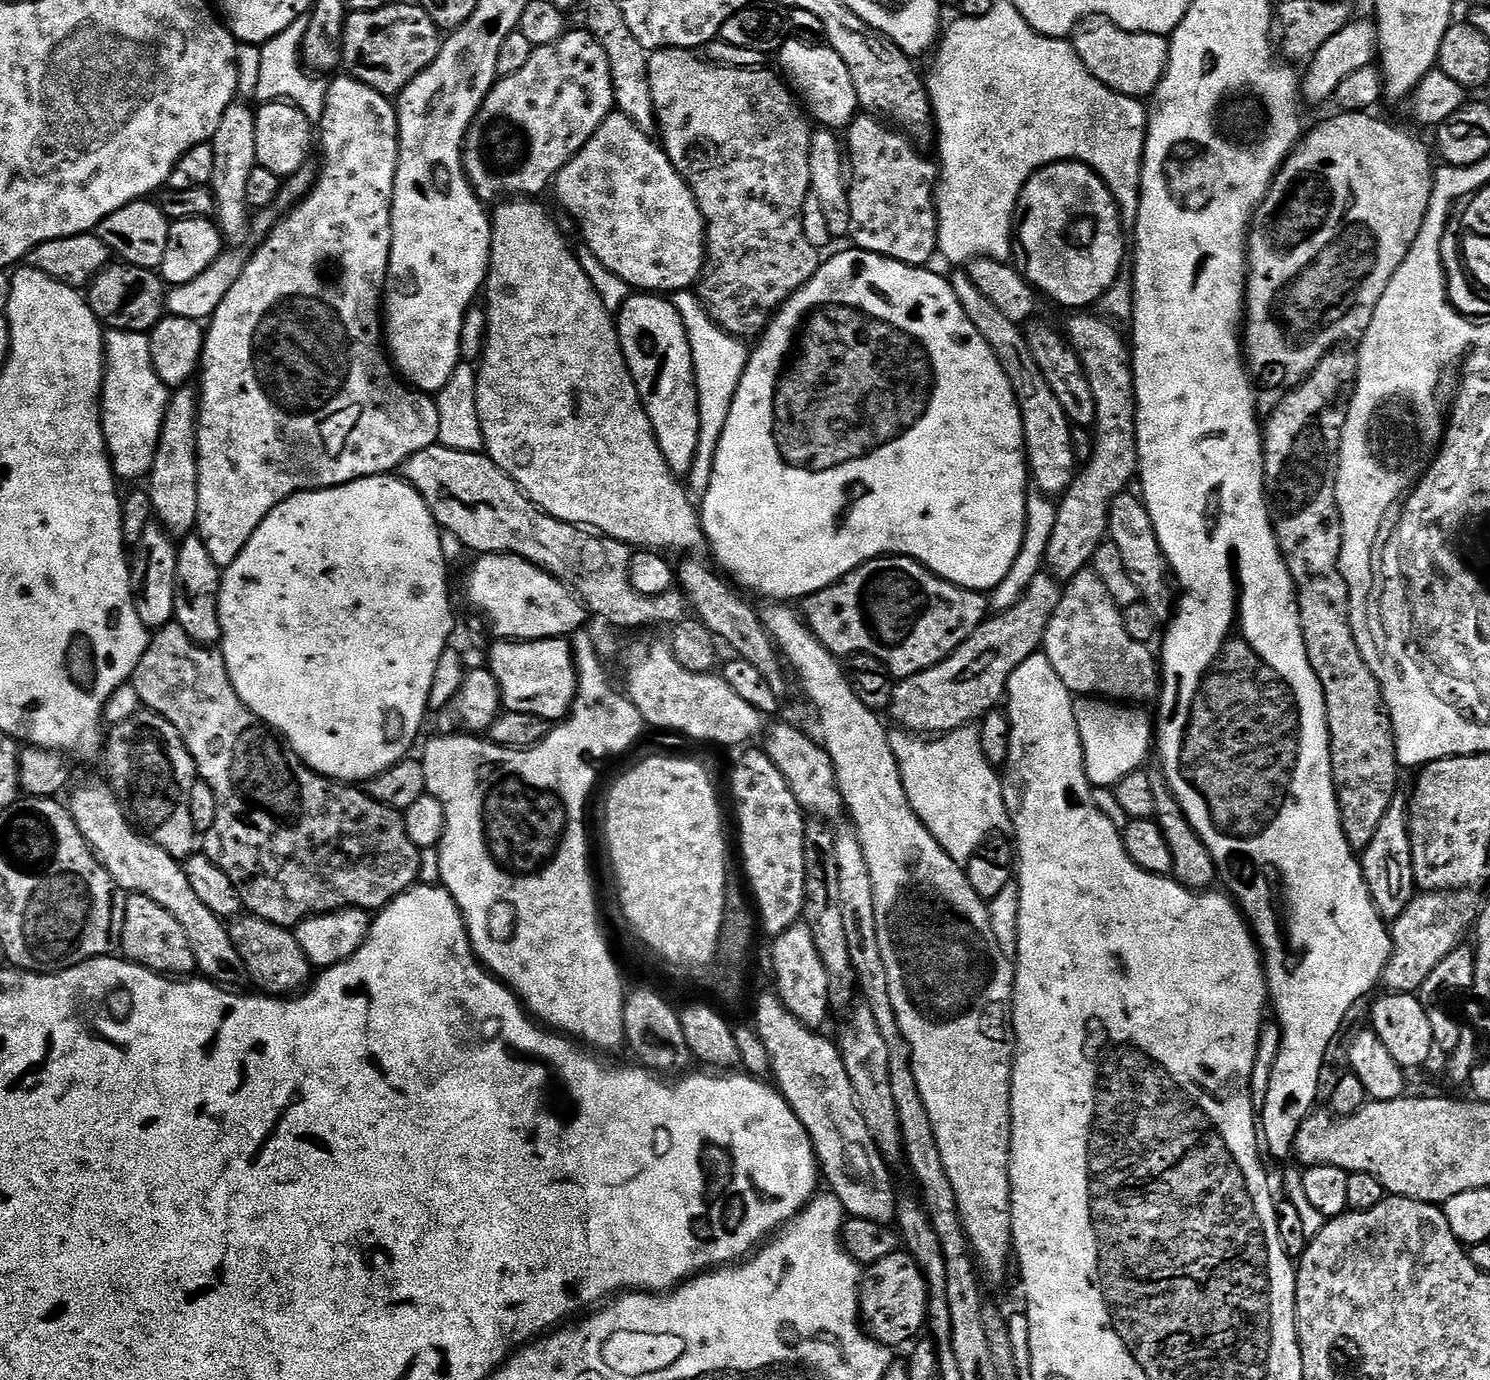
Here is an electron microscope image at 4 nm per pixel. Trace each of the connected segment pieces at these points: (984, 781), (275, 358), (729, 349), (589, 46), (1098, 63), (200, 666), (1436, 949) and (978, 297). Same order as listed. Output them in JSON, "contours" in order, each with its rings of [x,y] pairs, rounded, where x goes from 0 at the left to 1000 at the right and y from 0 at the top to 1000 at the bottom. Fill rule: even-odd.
{"contours":[[[[648,526],[630,535],[618,535],[611,530],[601,529],[597,533],[596,537],[600,543],[605,570],[613,590],[616,590],[621,601],[624,601],[626,607],[631,611],[632,616],[635,616],[635,619],[638,619],[641,626],[649,627],[653,619],[664,611],[663,606],[668,603],[679,603],[679,593],[677,592],[677,585],[674,580],[672,562],[664,552],[662,552],[662,546],[659,546],[657,527]]],[[[234,54],[228,54],[225,56],[225,57],[226,57],[226,59],[223,57],[220,62],[219,80],[216,83],[213,91],[213,107],[214,109],[215,107],[217,109],[217,117],[215,117],[215,122],[213,121],[213,127],[211,133],[209,135],[209,138],[194,153],[196,154],[189,162],[187,160],[183,167],[179,169],[178,174],[180,175],[170,186],[168,186],[168,188],[164,191],[160,204],[157,204],[157,207],[154,207],[154,213],[152,213],[152,216],[149,216],[146,225],[144,227],[138,238],[137,260],[133,270],[133,276],[134,275],[134,278],[133,278],[134,299],[133,300],[133,375],[132,376],[132,386],[136,390],[136,393],[138,393],[138,399],[141,399],[141,404],[144,404],[144,407],[149,413],[155,410],[157,404],[160,404],[160,401],[162,401],[162,399],[165,396],[165,393],[168,393],[170,384],[173,384],[174,379],[185,370],[189,362],[195,361],[199,357],[211,357],[213,354],[226,354],[228,351],[234,351],[238,348],[242,348],[244,345],[256,345],[265,343],[276,330],[281,329],[281,326],[286,326],[289,322],[294,320],[294,297],[293,296],[292,289],[289,286],[277,283],[266,272],[262,263],[261,259],[259,257],[258,250],[256,249],[256,215],[258,214],[258,202],[260,200],[260,188],[262,187],[262,178],[263,178],[264,126],[267,120],[267,109],[268,108],[268,95],[267,94],[266,79],[264,73],[261,70],[257,70],[254,65],[244,62],[243,59],[239,58]]],[[[466,211],[452,212],[450,217],[462,240],[468,286],[468,326],[466,329],[466,338],[462,341],[460,351],[465,357],[472,358],[477,352],[481,324],[485,317],[485,312],[487,312],[487,303],[490,303],[490,294],[493,294],[493,286],[498,277],[498,271],[502,267],[503,255],[501,251],[499,253],[499,246],[486,241],[478,233]]],[[[394,22],[384,22],[379,22],[379,27],[369,33],[358,35],[356,45],[353,45],[353,48],[350,48],[350,51],[348,51],[348,54],[342,54],[334,57],[333,61],[328,67],[328,70],[323,74],[318,88],[314,92],[314,96],[311,101],[311,125],[313,126],[314,131],[317,133],[317,137],[319,138],[319,142],[322,146],[333,145],[332,146],[336,146],[339,143],[360,143],[362,143],[362,139],[365,139],[367,136],[368,138],[369,134],[377,123],[377,120],[380,120],[387,114],[388,109],[391,109],[391,106],[393,106],[393,103],[396,103],[396,100],[401,94],[401,91],[404,91],[405,86],[412,80],[412,62],[409,59],[409,45],[407,45],[407,36],[404,36],[404,33],[401,33],[400,28]]],[[[740,12],[725,15],[718,30],[722,34],[723,42],[726,42],[729,51],[732,51],[737,59],[754,70],[772,70],[784,47],[785,30],[782,27],[768,23],[756,23]]],[[[117,451],[112,452],[111,455],[105,455],[101,459],[98,474],[95,474],[95,480],[93,480],[87,495],[90,497],[90,500],[93,500],[93,506],[99,515],[105,516],[109,520],[111,520],[111,523],[114,523],[121,530],[126,546],[132,553],[134,564],[138,565],[141,570],[141,572],[144,572],[144,578],[146,578],[146,593],[144,593],[144,599],[141,599],[141,601],[136,604],[136,617],[136,620],[141,622],[141,625],[144,625],[144,628],[146,628],[146,630],[149,630],[149,633],[152,633],[152,636],[154,636],[154,639],[157,639],[161,649],[162,656],[168,663],[196,674],[199,670],[206,667],[207,664],[215,664],[217,661],[226,661],[230,658],[242,658],[246,662],[252,662],[281,638],[283,616],[281,613],[278,613],[278,610],[275,610],[275,604],[272,604],[271,590],[262,584],[256,584],[256,581],[251,581],[251,578],[248,578],[246,573],[242,572],[241,570],[230,568],[227,565],[220,565],[206,557],[199,549],[199,546],[191,541],[164,512],[162,506],[160,506],[160,503],[154,494],[154,488],[152,486],[150,472],[142,468],[131,467],[128,462],[128,459],[125,459],[125,457],[122,457],[122,454],[119,454]]],[[[957,646],[948,650],[946,657],[938,662],[937,667],[934,667],[933,675],[934,676],[934,691],[929,701],[928,713],[932,720],[944,719],[946,720],[952,720],[957,709],[962,706],[962,700],[970,694],[977,687],[981,686],[983,675],[987,673],[989,670],[989,661],[985,659],[985,655],[983,653],[983,650],[980,648],[967,648],[966,646]]],[[[642,196],[638,200],[638,205],[646,225],[648,225],[648,230],[651,230],[652,236],[662,245],[664,254],[670,259],[675,274],[678,274],[678,280],[682,286],[682,291],[686,300],[686,309],[687,309],[687,327],[690,332],[690,341],[691,348],[697,356],[704,361],[711,360],[716,357],[717,352],[723,341],[723,337],[721,332],[721,326],[719,322],[720,308],[717,307],[713,294],[710,293],[705,280],[702,278],[699,269],[697,268],[694,257],[690,250],[689,243],[686,240],[685,236],[678,233],[675,228],[670,225],[670,222],[651,204],[649,196]]]]}

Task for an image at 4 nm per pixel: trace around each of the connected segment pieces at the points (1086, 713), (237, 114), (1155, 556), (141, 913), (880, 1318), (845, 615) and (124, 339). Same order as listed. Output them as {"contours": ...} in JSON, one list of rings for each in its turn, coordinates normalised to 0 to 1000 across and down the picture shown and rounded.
{"contours":[[[[726,504],[719,508],[721,523],[726,538],[728,557],[731,568],[736,571],[746,571],[756,561],[768,556],[768,550],[774,542],[774,522],[765,512],[758,512],[734,504]]],[[[157,74],[149,83],[146,94],[141,102],[144,109],[144,129],[142,132],[142,140],[145,144],[144,162],[148,169],[158,174],[168,165],[168,151],[165,143],[165,131],[168,123],[172,122],[172,117],[172,82],[166,75]]],[[[756,355],[752,359],[748,361],[744,370],[744,388],[745,393],[750,396],[750,401],[753,401],[756,416],[758,416],[761,425],[764,425],[765,437],[774,445],[777,453],[783,453],[788,446],[787,421],[785,420],[784,405],[781,404],[777,387],[774,384],[774,378],[764,359],[759,359],[759,356]]],[[[89,648],[85,650],[83,673],[79,687],[83,695],[94,699],[101,704],[107,704],[109,707],[123,709],[132,704],[130,688],[128,688],[128,680],[125,680],[125,674],[119,671],[119,665],[97,649]]],[[[602,906],[589,916],[582,917],[577,929],[577,959],[589,974],[602,975],[609,971],[614,972],[621,964],[622,955],[623,933],[620,922],[609,907]]],[[[592,403],[589,406],[582,406],[579,410],[576,410],[570,416],[566,417],[561,423],[558,423],[557,425],[542,433],[538,438],[538,447],[540,452],[542,453],[542,456],[549,462],[549,465],[554,471],[560,473],[562,477],[586,475],[587,478],[593,480],[593,483],[596,486],[596,489],[599,491],[613,490],[619,486],[627,483],[628,481],[632,481],[637,474],[640,471],[643,471],[643,468],[646,468],[646,465],[648,465],[648,462],[651,462],[654,459],[655,454],[660,451],[664,443],[664,435],[661,430],[653,429],[652,426],[644,426],[642,423],[637,422],[637,420],[628,417],[620,409],[615,406],[611,406],[610,403]]],[[[73,240],[70,244],[70,283],[67,285],[67,302],[70,307],[70,317],[72,321],[72,330],[75,333],[75,341],[78,343],[81,349],[94,348],[96,349],[100,344],[103,338],[103,329],[106,329],[106,317],[109,314],[109,306],[110,298],[113,296],[114,282],[106,274],[103,268],[103,262],[101,259],[101,248],[99,243],[96,241],[77,241]]]]}

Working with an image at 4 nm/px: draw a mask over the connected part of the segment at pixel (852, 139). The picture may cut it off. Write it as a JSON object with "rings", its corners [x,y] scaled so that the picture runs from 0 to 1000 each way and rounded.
{"rings":[[[582,83],[575,83],[568,93],[568,116],[570,120],[570,174],[579,183],[594,186],[606,191],[620,193],[630,183],[630,158],[628,157],[628,135],[630,122],[628,118],[619,116],[615,109],[615,105],[606,95],[594,88]]]}

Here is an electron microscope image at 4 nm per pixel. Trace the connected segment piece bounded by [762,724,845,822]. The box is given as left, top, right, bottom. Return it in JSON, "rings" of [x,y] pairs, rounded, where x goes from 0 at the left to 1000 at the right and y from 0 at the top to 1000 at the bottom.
{"rings":[[[521,525],[515,528],[512,534],[512,544],[515,545],[515,549],[522,555],[525,564],[530,570],[533,578],[536,578],[538,586],[540,589],[550,593],[554,596],[561,596],[564,593],[567,588],[566,579],[561,569],[561,562],[558,557],[558,550],[552,538],[544,536],[537,528],[534,528],[532,525]]]}

